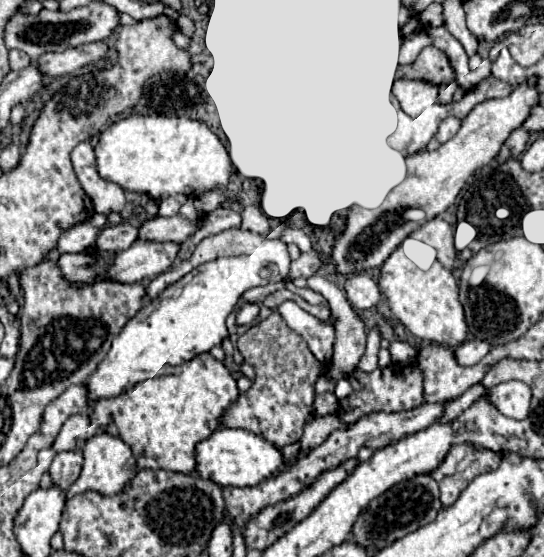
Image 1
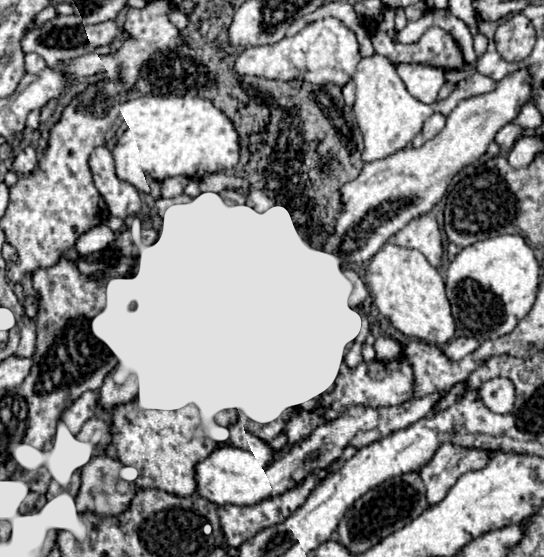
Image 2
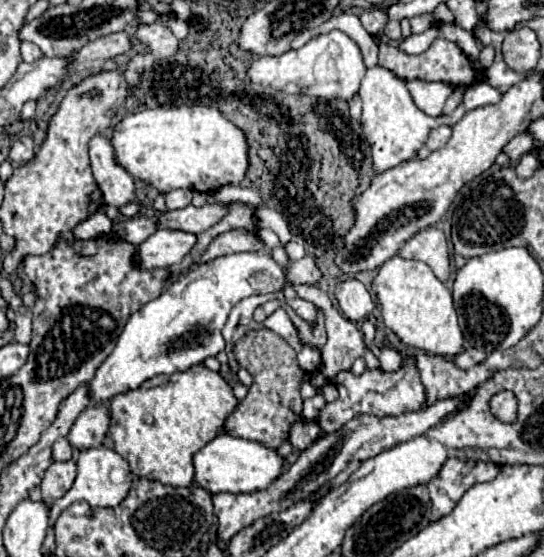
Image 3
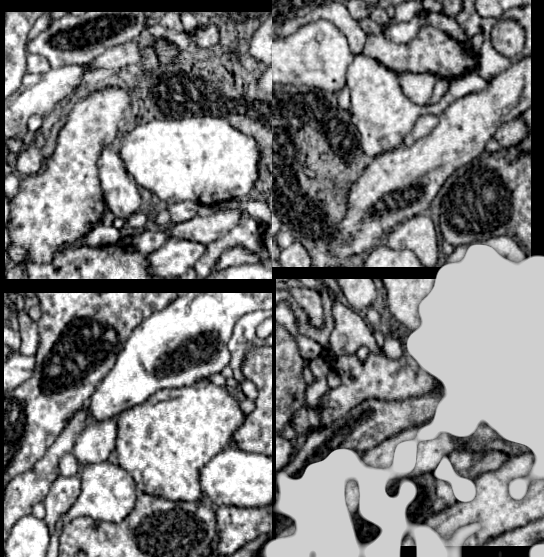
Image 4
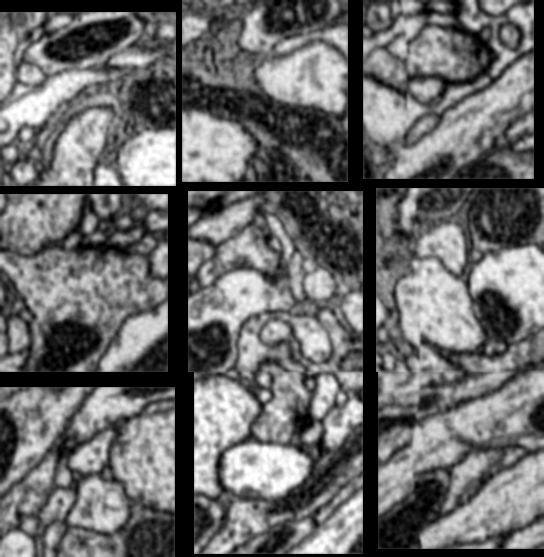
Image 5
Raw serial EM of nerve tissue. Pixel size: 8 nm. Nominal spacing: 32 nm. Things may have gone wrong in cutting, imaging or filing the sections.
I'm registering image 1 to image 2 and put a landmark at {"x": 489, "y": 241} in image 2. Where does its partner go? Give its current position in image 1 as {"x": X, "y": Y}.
{"x": 503, "y": 244}

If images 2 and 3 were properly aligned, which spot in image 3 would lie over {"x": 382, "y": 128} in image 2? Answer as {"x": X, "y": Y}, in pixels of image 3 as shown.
{"x": 387, "y": 139}

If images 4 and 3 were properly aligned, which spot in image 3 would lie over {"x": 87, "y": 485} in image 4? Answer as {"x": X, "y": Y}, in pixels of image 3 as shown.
{"x": 84, "y": 471}

